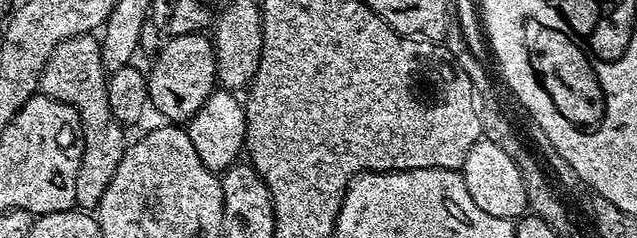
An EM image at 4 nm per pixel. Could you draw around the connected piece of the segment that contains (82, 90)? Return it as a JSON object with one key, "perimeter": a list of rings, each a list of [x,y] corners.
{"perimeter":[[[83,33],[79,37],[65,39],[47,60],[41,78],[42,92],[48,97],[73,105],[83,124],[83,166],[77,171],[77,195],[75,204],[80,210],[91,211],[105,195],[105,187],[113,179],[117,167],[127,150],[128,138],[123,138],[124,126],[113,115],[109,107],[107,83],[109,70],[103,66],[103,46],[98,36]]]}

